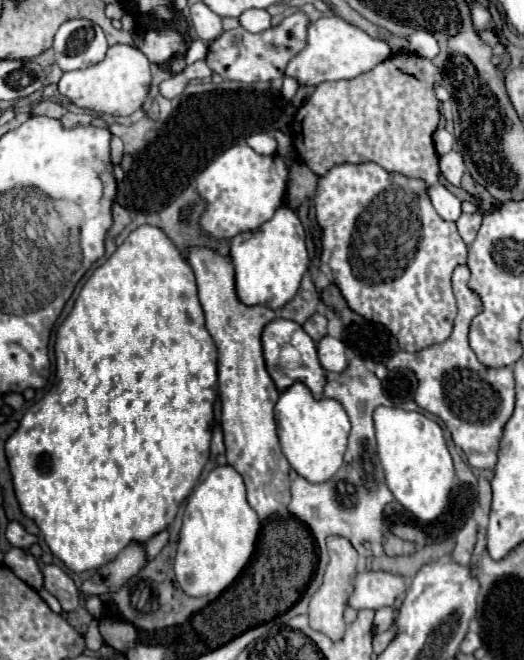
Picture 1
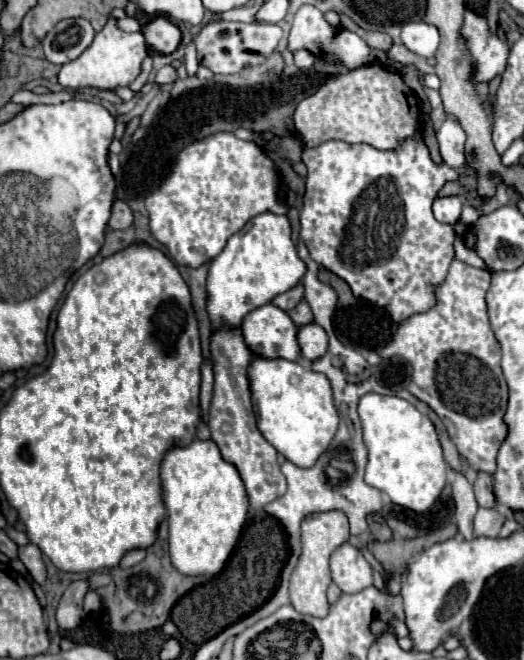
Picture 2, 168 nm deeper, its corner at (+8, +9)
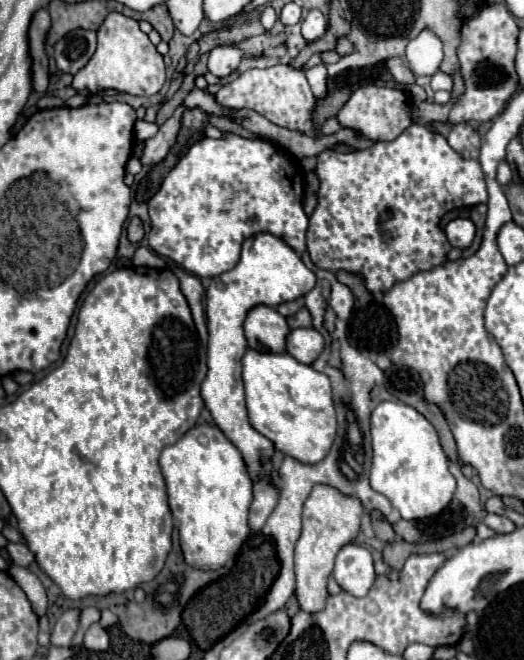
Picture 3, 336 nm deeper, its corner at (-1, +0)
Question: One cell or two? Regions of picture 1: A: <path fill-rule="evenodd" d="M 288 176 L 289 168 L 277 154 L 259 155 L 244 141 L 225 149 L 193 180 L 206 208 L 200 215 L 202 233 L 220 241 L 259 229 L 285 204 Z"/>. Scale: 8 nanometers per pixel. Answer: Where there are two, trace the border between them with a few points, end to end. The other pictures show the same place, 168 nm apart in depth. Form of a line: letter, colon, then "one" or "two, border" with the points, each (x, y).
A: one

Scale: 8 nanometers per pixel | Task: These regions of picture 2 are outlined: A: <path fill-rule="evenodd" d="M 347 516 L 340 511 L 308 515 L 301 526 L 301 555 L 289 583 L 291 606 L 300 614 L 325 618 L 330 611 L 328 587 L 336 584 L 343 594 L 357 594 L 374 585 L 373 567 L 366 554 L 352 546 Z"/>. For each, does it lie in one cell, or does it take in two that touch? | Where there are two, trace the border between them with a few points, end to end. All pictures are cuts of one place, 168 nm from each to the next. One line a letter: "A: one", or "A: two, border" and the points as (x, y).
A: two, border (351, 541), (342, 543), (329, 557), (329, 569), (333, 582)

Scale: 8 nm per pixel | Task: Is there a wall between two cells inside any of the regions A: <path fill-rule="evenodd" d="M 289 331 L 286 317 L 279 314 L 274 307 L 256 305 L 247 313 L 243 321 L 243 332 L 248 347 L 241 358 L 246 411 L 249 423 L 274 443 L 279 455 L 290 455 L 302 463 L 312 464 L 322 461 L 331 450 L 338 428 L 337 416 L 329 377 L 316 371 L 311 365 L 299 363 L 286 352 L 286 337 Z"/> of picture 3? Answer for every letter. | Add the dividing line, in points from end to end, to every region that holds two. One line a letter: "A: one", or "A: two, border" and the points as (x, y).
A: two, border (248, 347), (267, 350), (285, 352)

